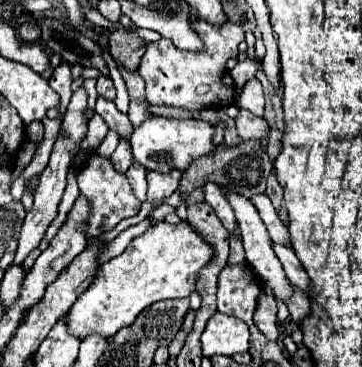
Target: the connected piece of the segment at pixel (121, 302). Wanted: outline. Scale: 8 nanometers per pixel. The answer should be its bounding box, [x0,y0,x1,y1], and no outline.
[65,221,211,341]

